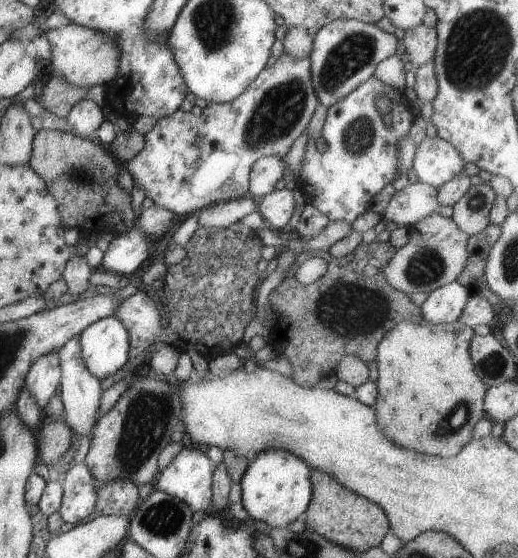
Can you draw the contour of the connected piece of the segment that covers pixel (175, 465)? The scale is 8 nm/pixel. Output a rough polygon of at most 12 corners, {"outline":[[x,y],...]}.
{"outline":[[182,445],[153,490],[210,511],[213,463]]}

